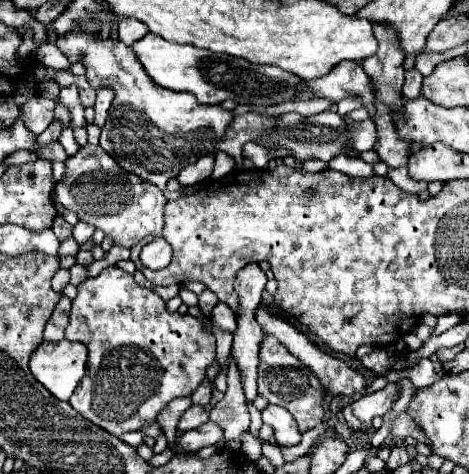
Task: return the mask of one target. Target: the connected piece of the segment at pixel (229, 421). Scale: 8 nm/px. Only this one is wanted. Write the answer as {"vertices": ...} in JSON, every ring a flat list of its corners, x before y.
{"vertices":[[233,361,227,375,225,397,211,409,209,415,211,415,211,421,215,421,223,429,223,435,227,441,239,439,249,429,249,411,243,395,241,373]]}

